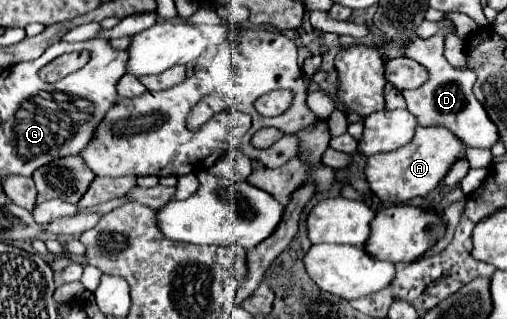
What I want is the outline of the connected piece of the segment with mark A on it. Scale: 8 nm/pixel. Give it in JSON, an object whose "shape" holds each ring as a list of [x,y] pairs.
{"shape":[[[423,128],[415,130],[415,138],[389,154],[379,154],[377,158],[367,158],[365,178],[371,192],[381,202],[405,204],[411,198],[423,198],[435,190],[441,178],[447,174],[449,166],[461,158],[465,146],[447,128]]]}

